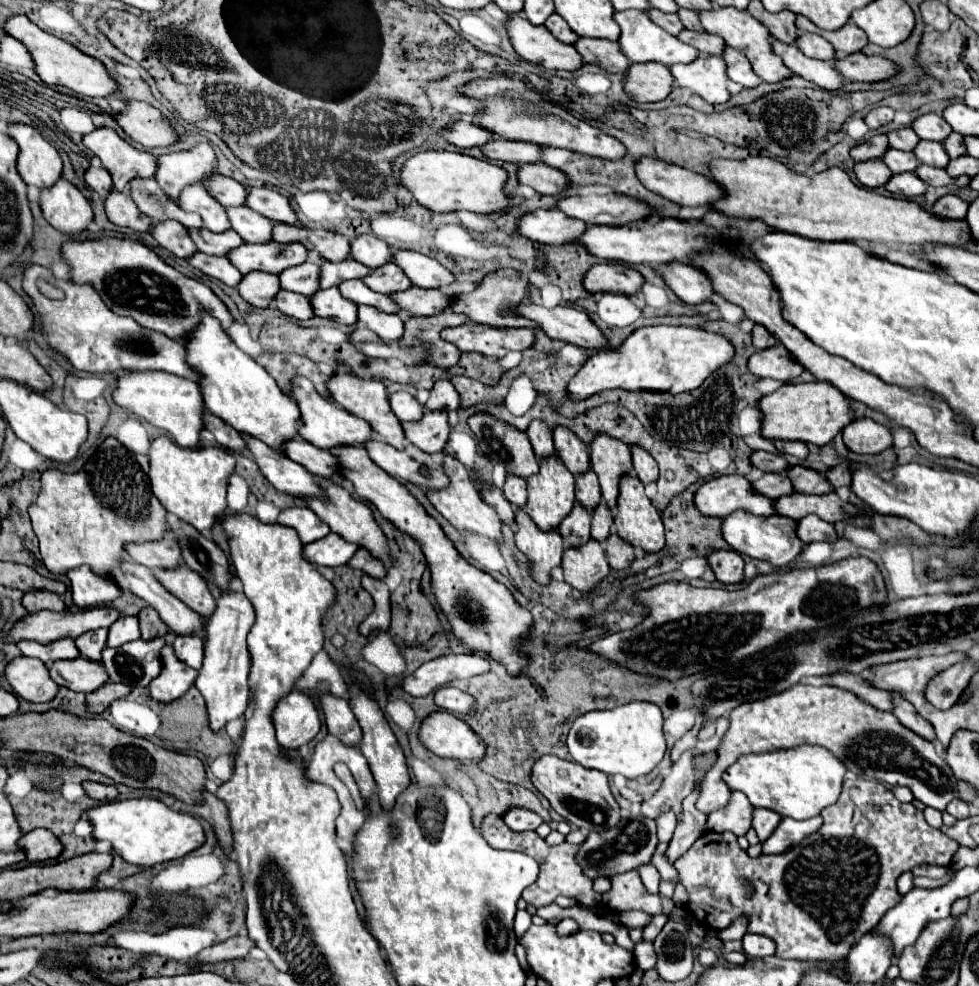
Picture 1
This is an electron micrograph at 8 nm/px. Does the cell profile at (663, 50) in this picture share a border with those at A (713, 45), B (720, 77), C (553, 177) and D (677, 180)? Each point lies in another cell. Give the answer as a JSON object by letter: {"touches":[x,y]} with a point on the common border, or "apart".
{"A":{"touches":[688,44]},"B":{"touches":[686,62]},"C":"apart","D":"apart"}

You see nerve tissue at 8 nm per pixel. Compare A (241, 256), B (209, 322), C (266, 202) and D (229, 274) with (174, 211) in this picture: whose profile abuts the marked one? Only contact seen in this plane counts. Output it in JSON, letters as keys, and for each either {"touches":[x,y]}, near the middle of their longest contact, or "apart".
{"A":"apart","B":"apart","C":"apart","D":"apart"}

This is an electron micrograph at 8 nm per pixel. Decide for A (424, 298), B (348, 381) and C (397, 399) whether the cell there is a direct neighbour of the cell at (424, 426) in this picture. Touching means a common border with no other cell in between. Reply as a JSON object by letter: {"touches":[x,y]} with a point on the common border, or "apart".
{"A":"apart","B":{"touches":[403,431]},"C":{"touches":[416,420]}}

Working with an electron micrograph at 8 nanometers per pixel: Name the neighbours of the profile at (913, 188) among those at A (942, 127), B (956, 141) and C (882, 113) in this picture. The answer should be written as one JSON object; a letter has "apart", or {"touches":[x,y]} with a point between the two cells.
{"A":"apart","B":"apart","C":"apart"}

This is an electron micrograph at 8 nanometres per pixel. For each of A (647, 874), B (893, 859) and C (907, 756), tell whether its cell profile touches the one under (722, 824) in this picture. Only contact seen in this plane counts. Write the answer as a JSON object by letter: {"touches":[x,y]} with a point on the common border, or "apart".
{"A":"apart","B":{"touches":[723,830]},"C":{"touches":[723,807]}}

